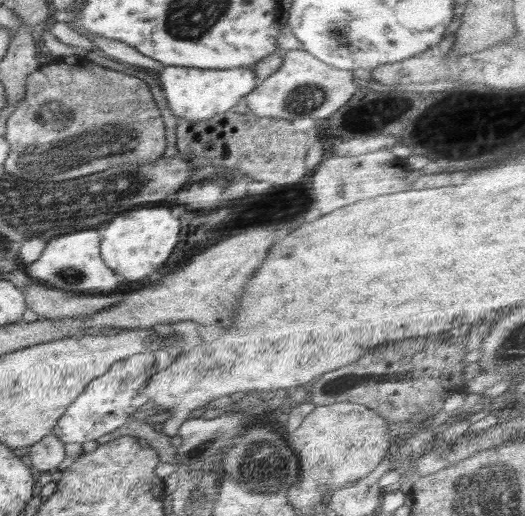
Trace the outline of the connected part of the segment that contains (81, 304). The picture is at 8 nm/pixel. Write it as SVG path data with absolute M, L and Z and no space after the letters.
M41 282L30 284L22 290L27 308L33 310L44 319L82 318L92 316L100 310L108 310L110 306L122 302L122 294L98 294L86 296L54 287Z

